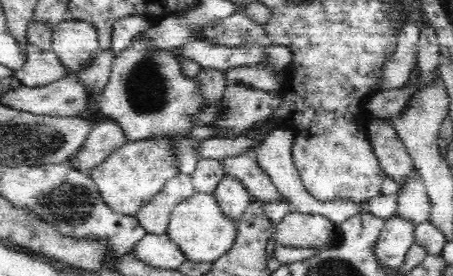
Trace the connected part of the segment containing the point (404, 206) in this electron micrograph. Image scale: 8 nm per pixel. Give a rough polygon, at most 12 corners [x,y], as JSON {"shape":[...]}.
{"shape":[[409,175],[398,190],[396,215],[428,221],[431,201],[421,177]]}

